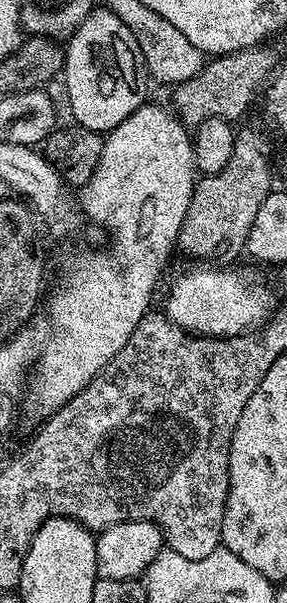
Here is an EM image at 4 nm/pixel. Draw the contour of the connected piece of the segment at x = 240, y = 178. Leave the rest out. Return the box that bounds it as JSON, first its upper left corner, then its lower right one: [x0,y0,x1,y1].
[176,129,270,262]

